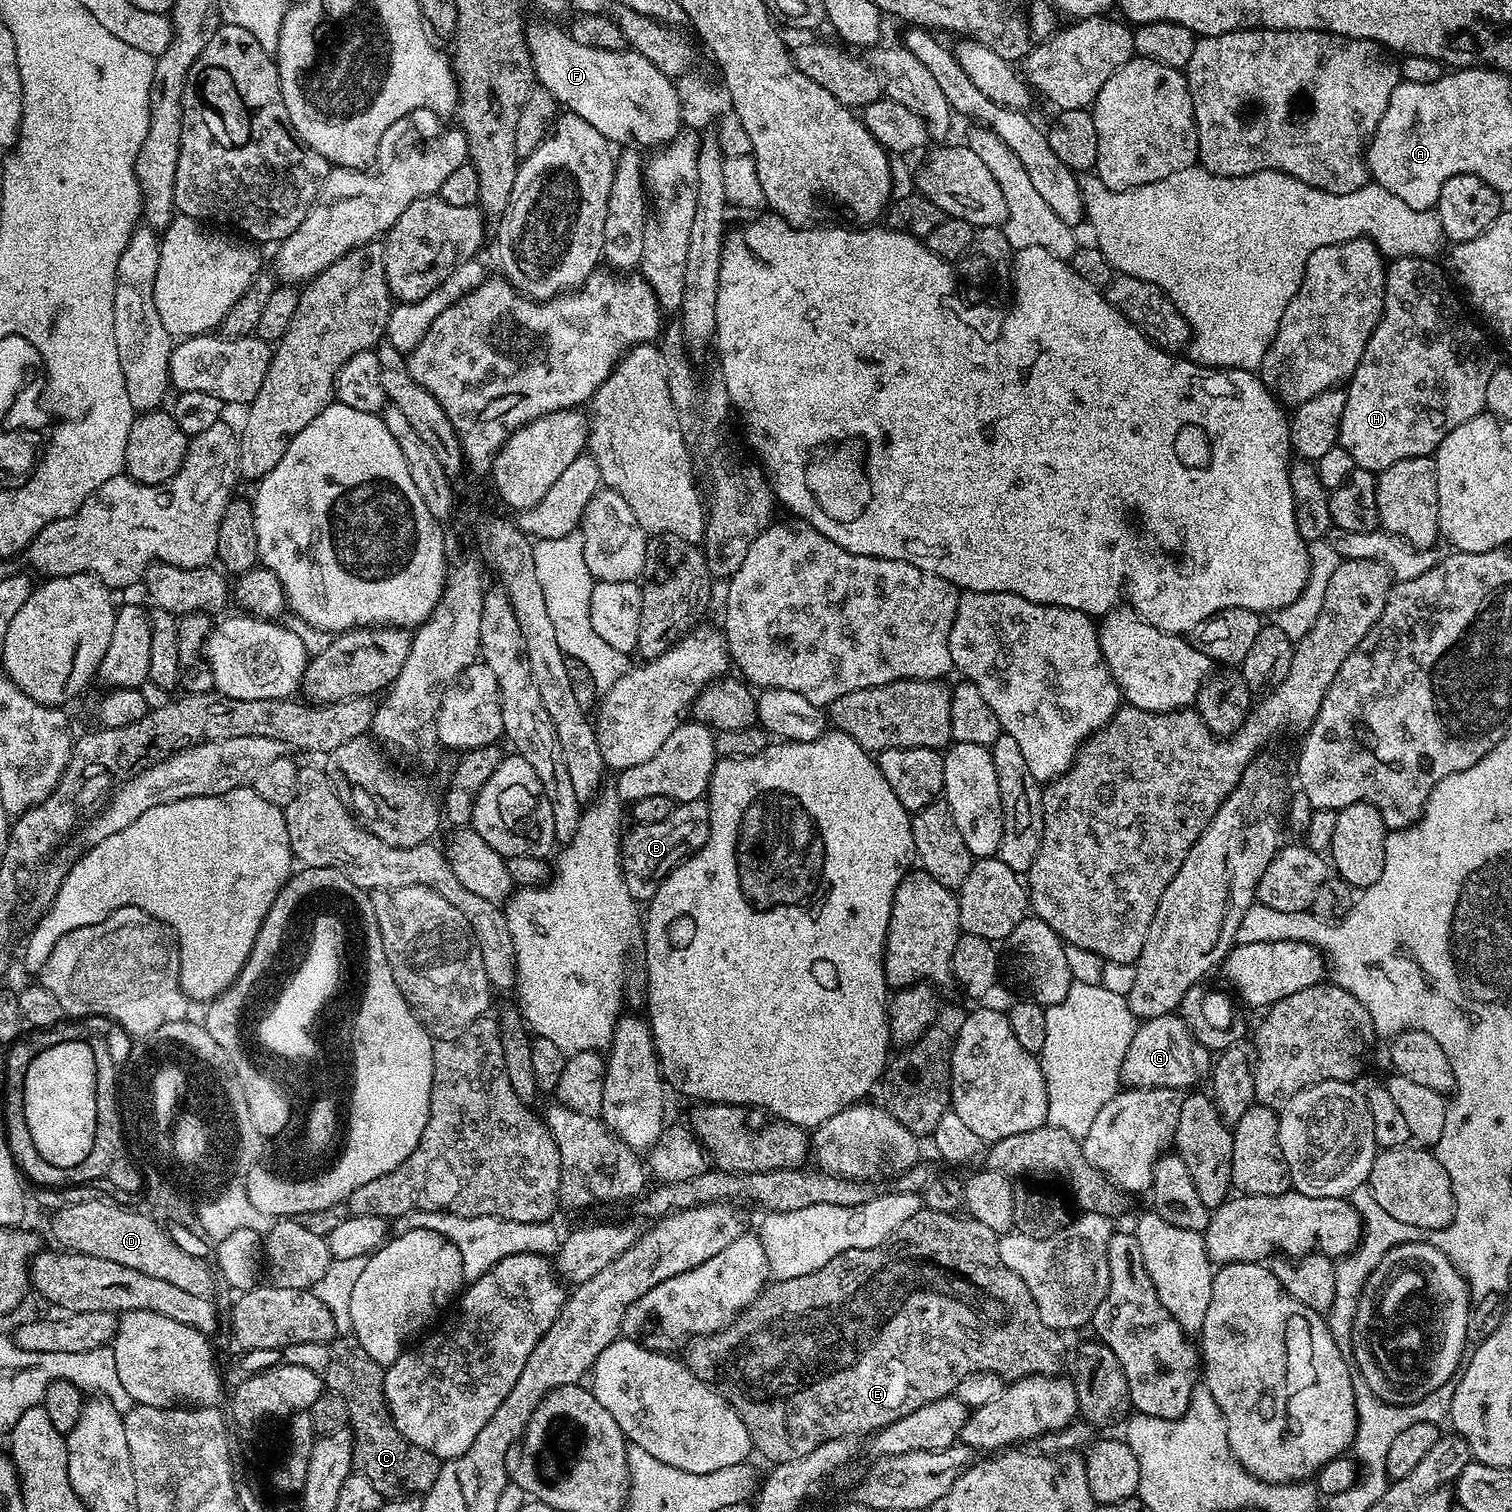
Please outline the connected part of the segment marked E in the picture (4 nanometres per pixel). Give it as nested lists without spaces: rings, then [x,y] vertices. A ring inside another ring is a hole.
[[[921,1207],[914,1218],[906,1218],[906,1222],[902,1222],[902,1226],[898,1226],[898,1230],[894,1230],[894,1234],[890,1234],[888,1240],[878,1246],[841,1252],[816,1273],[802,1274],[789,1280],[773,1279],[760,1297],[721,1332],[689,1340],[686,1363],[698,1379],[726,1398],[738,1418],[742,1418],[752,1439],[753,1449],[775,1465],[803,1458],[828,1439],[861,1438],[875,1434],[890,1422],[918,1410],[918,1406],[926,1406],[938,1398],[953,1395],[956,1384],[962,1382],[966,1374],[993,1372],[1006,1382],[1021,1380],[1023,1376],[1055,1376],[1061,1371],[1060,1363],[1064,1360],[1064,1340],[1060,1336],[1063,1335],[1057,1329],[1048,1328],[1046,1322],[1042,1322],[1034,1298],[1030,1290],[1026,1290],[1026,1282],[1022,1282],[1022,1278],[1018,1278],[1018,1274],[1014,1274],[1014,1270],[1010,1270],[1002,1258],[998,1258],[997,1232],[964,1214]]]

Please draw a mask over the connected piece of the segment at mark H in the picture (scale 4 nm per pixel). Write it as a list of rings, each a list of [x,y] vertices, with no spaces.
[[[1398,256],[1384,273],[1384,309],[1362,362],[1347,381],[1346,410],[1342,410],[1339,447],[1354,458],[1358,468],[1377,474],[1406,458],[1432,456],[1436,448],[1462,422],[1485,411],[1486,382],[1498,367],[1496,352],[1484,332],[1464,313],[1458,297],[1448,285],[1445,269],[1423,256]]]

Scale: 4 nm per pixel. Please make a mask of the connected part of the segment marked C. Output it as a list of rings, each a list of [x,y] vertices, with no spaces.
[[[336,1338],[330,1344],[330,1366],[322,1373],[327,1391],[336,1392],[346,1402],[348,1411],[348,1428],[352,1434],[352,1466],[354,1471],[370,1478],[374,1490],[378,1490],[381,1498],[404,1498],[409,1494],[423,1494],[434,1486],[434,1478],[438,1478],[441,1460],[430,1450],[422,1450],[422,1446],[414,1446],[397,1430],[393,1413],[388,1411],[388,1402],[384,1399],[385,1365],[374,1362],[366,1350],[355,1338],[340,1340]]]

